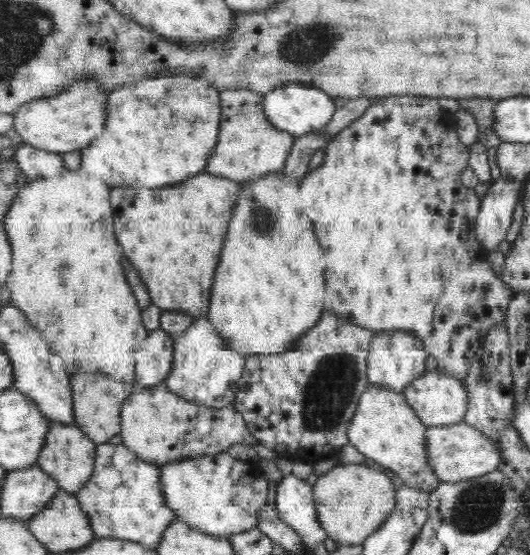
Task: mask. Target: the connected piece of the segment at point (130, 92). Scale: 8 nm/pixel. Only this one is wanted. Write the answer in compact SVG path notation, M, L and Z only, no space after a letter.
M177 71L175 75L161 73L155 79L145 79L139 83L129 83L109 95L109 123L96 137L96 140L81 150L81 168L91 176L99 177L105 184L111 185L141 185L141 187L163 187L163 185L179 184L197 173L203 171L209 155L216 149L217 138L220 135L220 93L219 89L209 87L206 79L193 79L193 73Z

